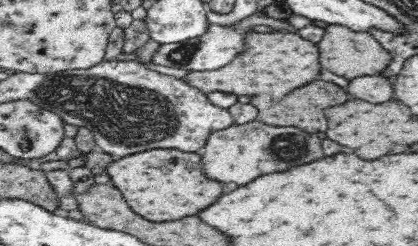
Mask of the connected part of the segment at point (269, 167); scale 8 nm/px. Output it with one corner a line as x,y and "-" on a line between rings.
262,121
234,125
230,129
214,132
206,141
204,149
202,173
214,181
236,185
246,185
260,175
288,171
290,167
298,167
324,157
320,139
316,135
310,135
296,127
272,127

